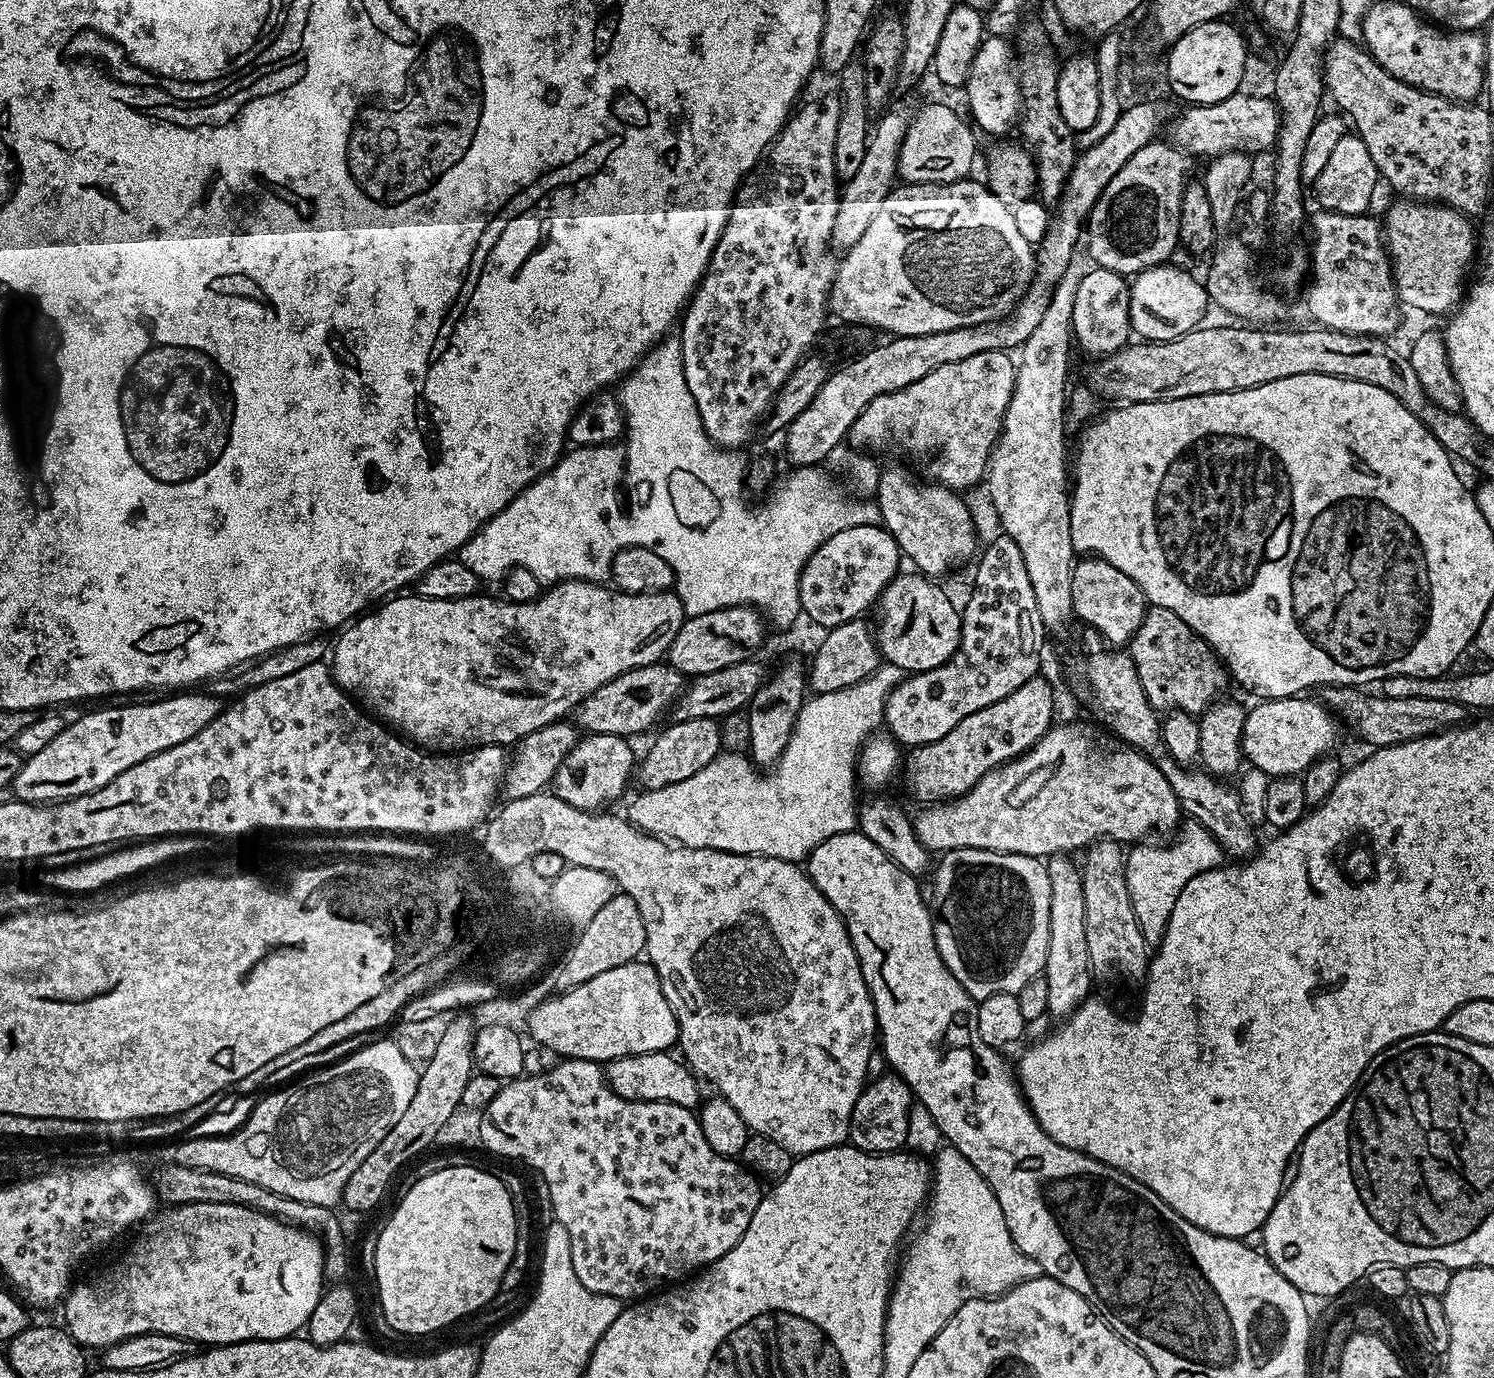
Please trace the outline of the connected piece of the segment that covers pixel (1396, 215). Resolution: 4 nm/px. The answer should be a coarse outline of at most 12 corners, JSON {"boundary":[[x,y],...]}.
{"boundary":[[1407,198],[1382,216],[1399,303],[1432,316],[1464,298],[1473,221]]}

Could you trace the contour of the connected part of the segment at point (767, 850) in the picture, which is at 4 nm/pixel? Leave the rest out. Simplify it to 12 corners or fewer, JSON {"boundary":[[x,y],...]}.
{"boundary":[[906,673],[805,699],[774,767],[724,750],[640,831],[807,861],[857,831],[856,761]]}

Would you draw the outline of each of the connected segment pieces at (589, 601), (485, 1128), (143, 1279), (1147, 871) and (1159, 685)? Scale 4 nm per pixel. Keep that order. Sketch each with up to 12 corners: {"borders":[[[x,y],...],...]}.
{"borders":[[[675,591],[385,599],[336,685],[433,754],[663,661]],[[594,1060],[500,1087],[492,1152],[548,1184],[578,1282],[714,1263],[762,1195],[697,1113]],[[246,1206],[157,1211],[66,1331],[286,1340],[320,1237]],[[1198,821],[1124,861],[1134,918],[1150,946],[1190,878],[1226,853]],[[1152,606],[1130,655],[1160,714],[1205,712],[1230,684],[1215,650]]]}

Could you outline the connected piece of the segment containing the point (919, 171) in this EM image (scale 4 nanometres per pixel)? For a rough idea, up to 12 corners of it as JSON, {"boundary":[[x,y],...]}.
{"boundary":[[951,103],[913,115],[899,179],[949,184],[976,160],[973,125]]}

